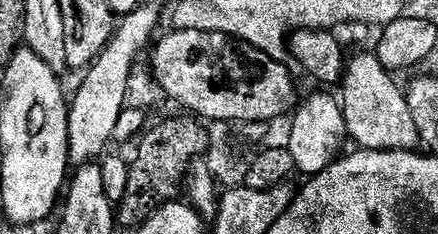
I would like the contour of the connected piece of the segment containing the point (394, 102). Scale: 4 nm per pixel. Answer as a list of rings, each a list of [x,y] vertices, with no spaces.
[[[375,53],[356,54],[347,59],[342,91],[344,119],[348,137],[362,150],[411,150],[421,145],[414,116],[410,116],[407,93],[395,82],[393,75]]]

